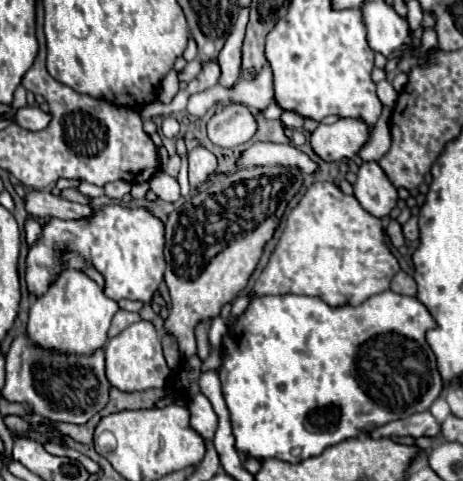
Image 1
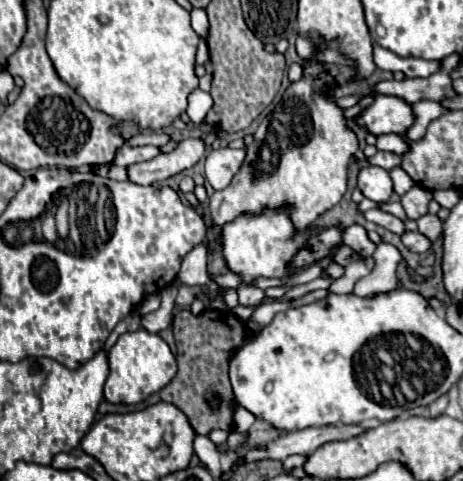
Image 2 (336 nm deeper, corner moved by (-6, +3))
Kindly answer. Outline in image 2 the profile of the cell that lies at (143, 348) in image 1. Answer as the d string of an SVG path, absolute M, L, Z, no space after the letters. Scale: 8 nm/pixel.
M144 328L136 332L126 332L118 338L108 354L110 376L104 386L104 398L112 404L138 404L150 394L164 388L176 374L176 358L170 346L158 336Z

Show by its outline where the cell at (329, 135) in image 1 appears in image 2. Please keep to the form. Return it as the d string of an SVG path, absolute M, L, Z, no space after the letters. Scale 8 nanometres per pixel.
M376 96L376 100L360 112L356 124L374 136L402 134L414 122L412 108L394 96Z

